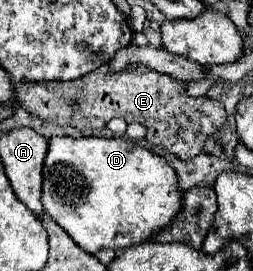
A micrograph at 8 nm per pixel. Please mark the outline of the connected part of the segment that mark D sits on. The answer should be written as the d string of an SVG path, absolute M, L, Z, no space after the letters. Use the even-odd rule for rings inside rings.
M56 136L50 138L44 162L42 204L52 220L60 224L82 250L94 254L100 248L124 250L128 246L146 242L176 218L176 214L182 210L182 194L178 188L176 170L162 156L156 156L134 142L124 138Z

